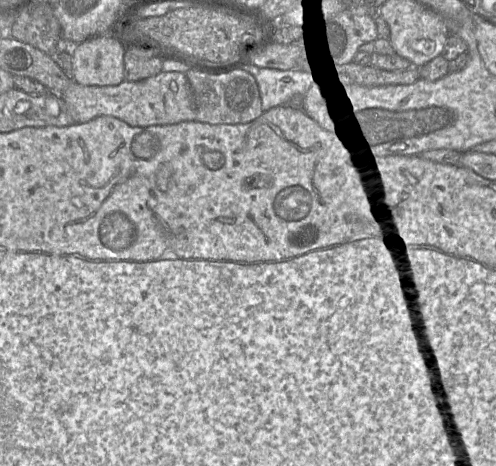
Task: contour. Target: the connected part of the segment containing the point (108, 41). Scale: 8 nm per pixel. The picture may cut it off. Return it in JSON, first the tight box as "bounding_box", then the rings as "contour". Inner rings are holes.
{"bounding_box":[68,35,126,86],"contour":[[[97,35],[77,45],[68,45],[72,49],[74,81],[87,86],[116,86],[124,78],[124,55],[126,50],[112,36]]]}

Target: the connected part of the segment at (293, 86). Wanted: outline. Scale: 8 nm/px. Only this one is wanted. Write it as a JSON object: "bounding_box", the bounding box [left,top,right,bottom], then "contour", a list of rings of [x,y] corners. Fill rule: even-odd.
{"bounding_box":[240,64,315,112],"contour":[[[253,64],[243,65],[240,69],[249,72],[256,79],[263,112],[285,105],[293,97],[301,95],[315,79],[314,76],[296,69],[278,70]]]}

